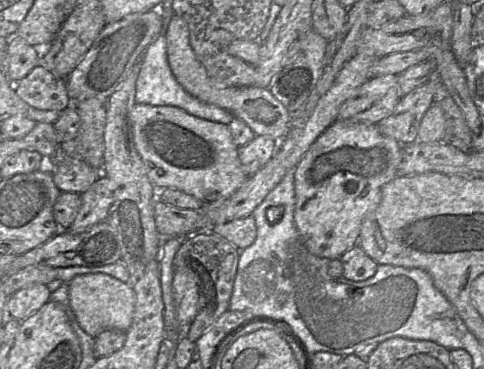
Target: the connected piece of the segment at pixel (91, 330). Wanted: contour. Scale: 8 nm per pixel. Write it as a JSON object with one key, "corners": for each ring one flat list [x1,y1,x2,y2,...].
{"corners":[[95,273,77,275,69,283,70,306,80,327,93,338,107,329,127,332,135,310,135,291,131,283,125,283,110,275]]}

